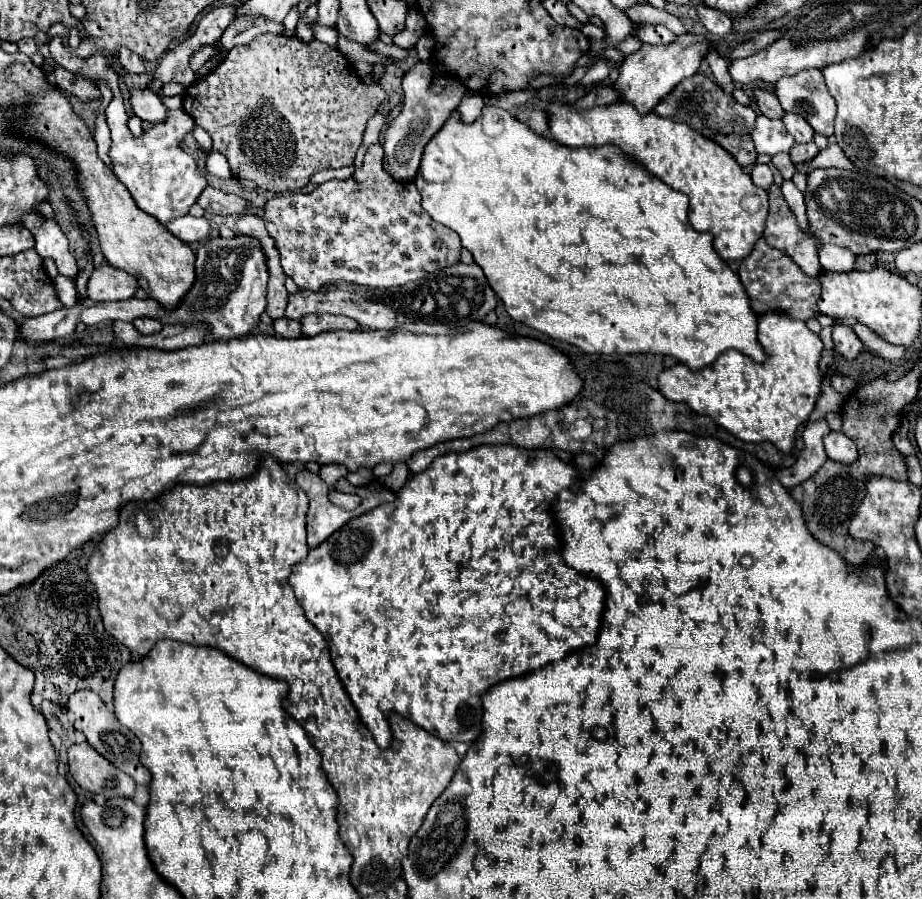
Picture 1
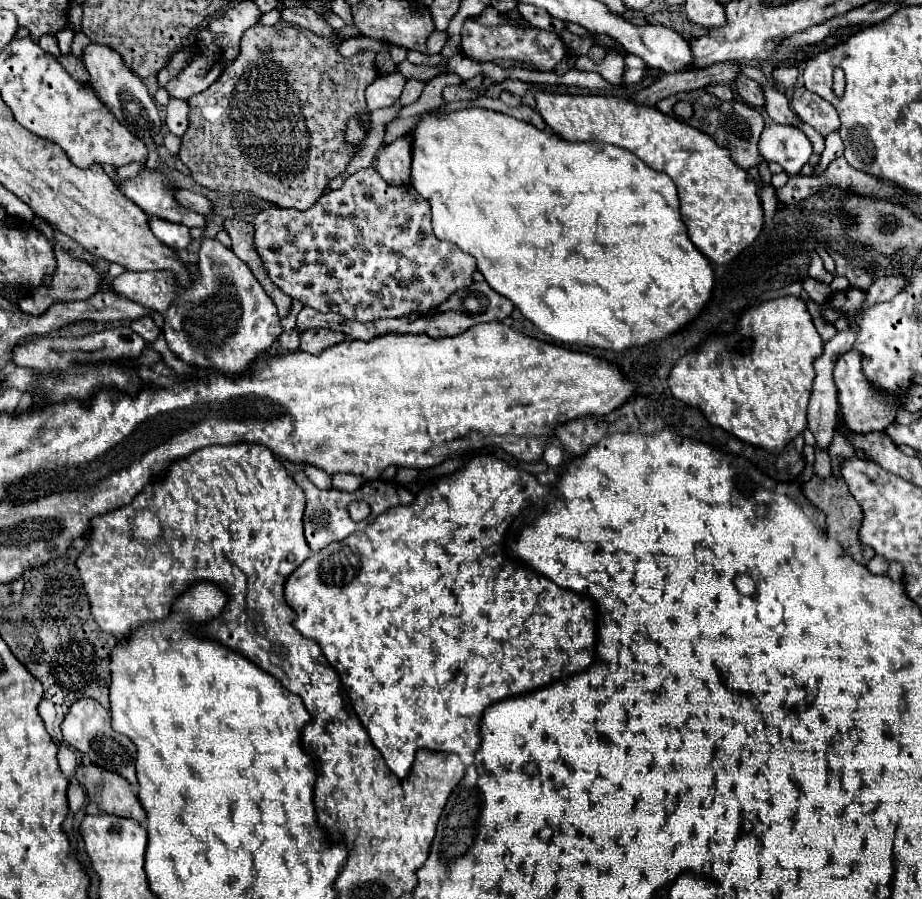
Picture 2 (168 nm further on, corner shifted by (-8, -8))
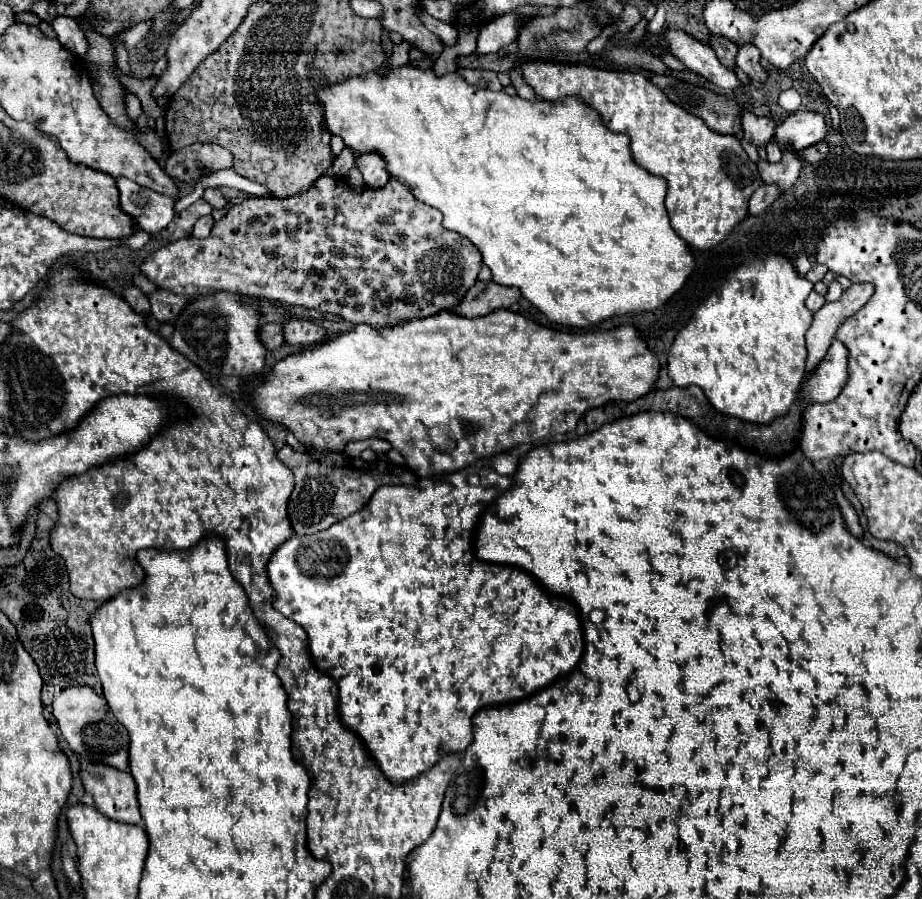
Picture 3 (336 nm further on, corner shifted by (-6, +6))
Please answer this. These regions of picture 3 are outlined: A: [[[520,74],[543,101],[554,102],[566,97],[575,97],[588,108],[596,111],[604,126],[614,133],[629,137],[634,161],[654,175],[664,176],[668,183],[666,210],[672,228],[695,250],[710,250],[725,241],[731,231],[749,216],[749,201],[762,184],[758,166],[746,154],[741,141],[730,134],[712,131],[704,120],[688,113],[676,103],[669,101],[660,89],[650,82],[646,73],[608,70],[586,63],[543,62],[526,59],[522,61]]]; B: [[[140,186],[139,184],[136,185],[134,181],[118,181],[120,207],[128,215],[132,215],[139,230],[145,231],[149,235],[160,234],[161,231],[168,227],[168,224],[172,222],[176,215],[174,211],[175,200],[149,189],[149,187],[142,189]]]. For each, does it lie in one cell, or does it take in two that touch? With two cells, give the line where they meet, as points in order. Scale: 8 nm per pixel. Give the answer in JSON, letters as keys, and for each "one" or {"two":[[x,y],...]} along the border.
{"A":"one","B":"one"}

